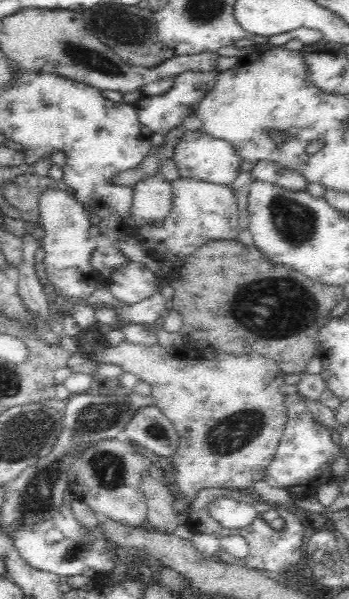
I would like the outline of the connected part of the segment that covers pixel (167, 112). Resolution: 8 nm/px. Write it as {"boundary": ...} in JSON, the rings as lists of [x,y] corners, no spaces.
{"boundary":[[[218,70],[207,74],[204,72],[183,72],[183,74],[175,77],[175,86],[167,94],[150,97],[141,96],[133,105],[137,111],[139,124],[143,127],[144,131],[148,134],[166,135],[171,130],[179,127],[185,117],[195,112],[199,101],[207,93],[209,86],[212,86],[217,72]]]}

